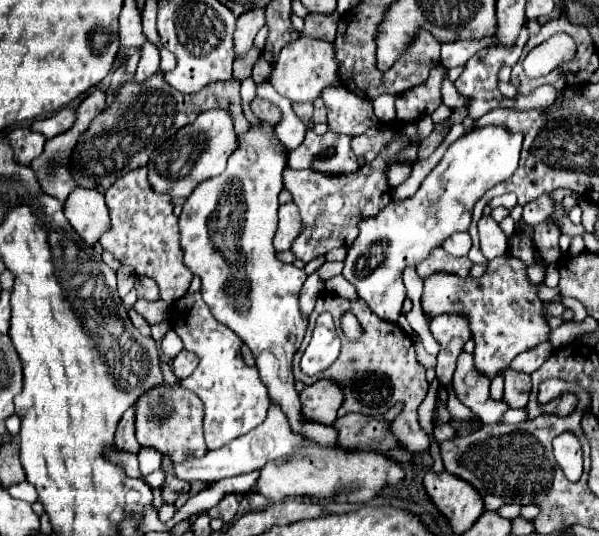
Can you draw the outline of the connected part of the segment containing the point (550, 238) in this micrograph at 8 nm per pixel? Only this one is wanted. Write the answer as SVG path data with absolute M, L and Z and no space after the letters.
M544 220L534 226L532 240L534 240L536 248L540 250L542 258L546 260L546 264L558 262L562 258L560 248L558 248L558 234L560 234L559 228L554 226L550 220Z

